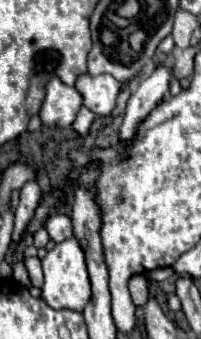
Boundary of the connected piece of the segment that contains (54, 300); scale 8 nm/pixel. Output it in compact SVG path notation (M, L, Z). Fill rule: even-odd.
M67 238L59 244L55 244L55 248L51 252L47 252L47 256L41 260L43 264L43 274L45 274L45 284L41 288L43 292L43 300L55 308L55 310L75 310L75 312L83 312L83 308L87 306L89 298L91 298L91 282L87 276L87 266L83 264L83 248L79 244L77 238Z

